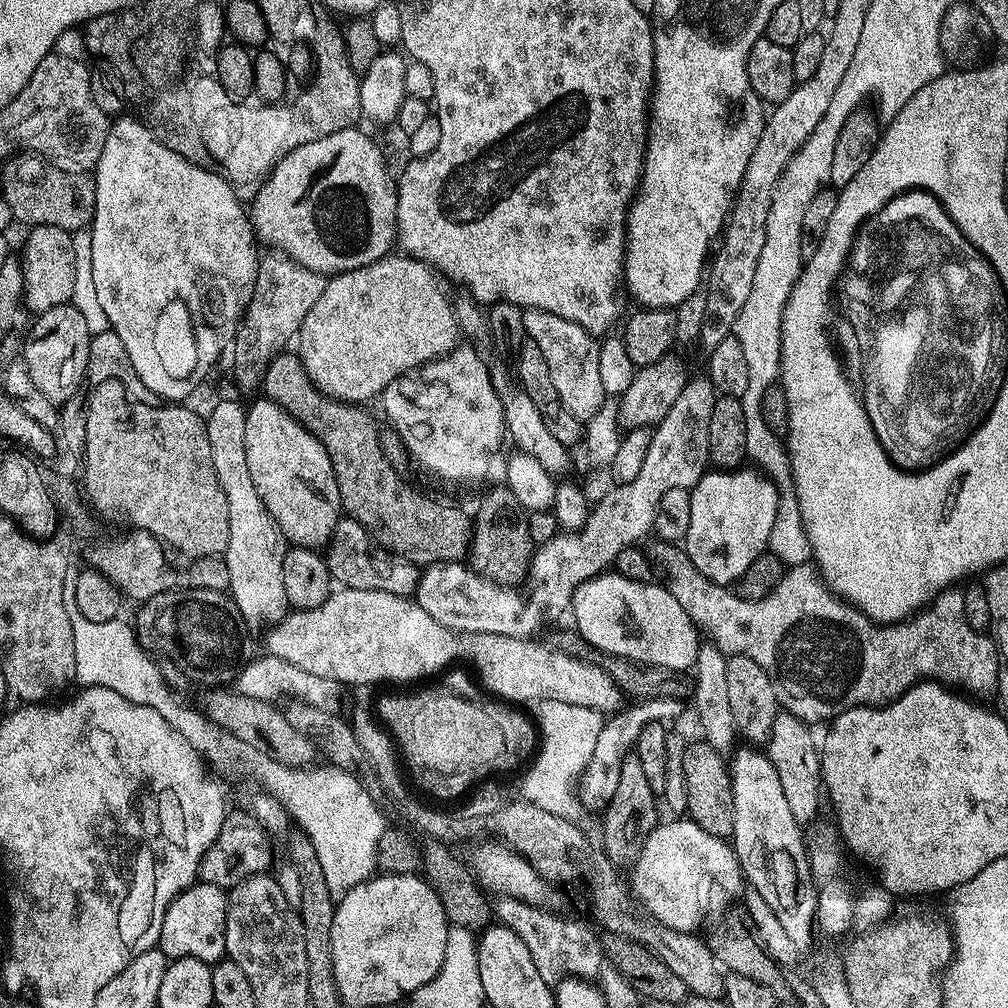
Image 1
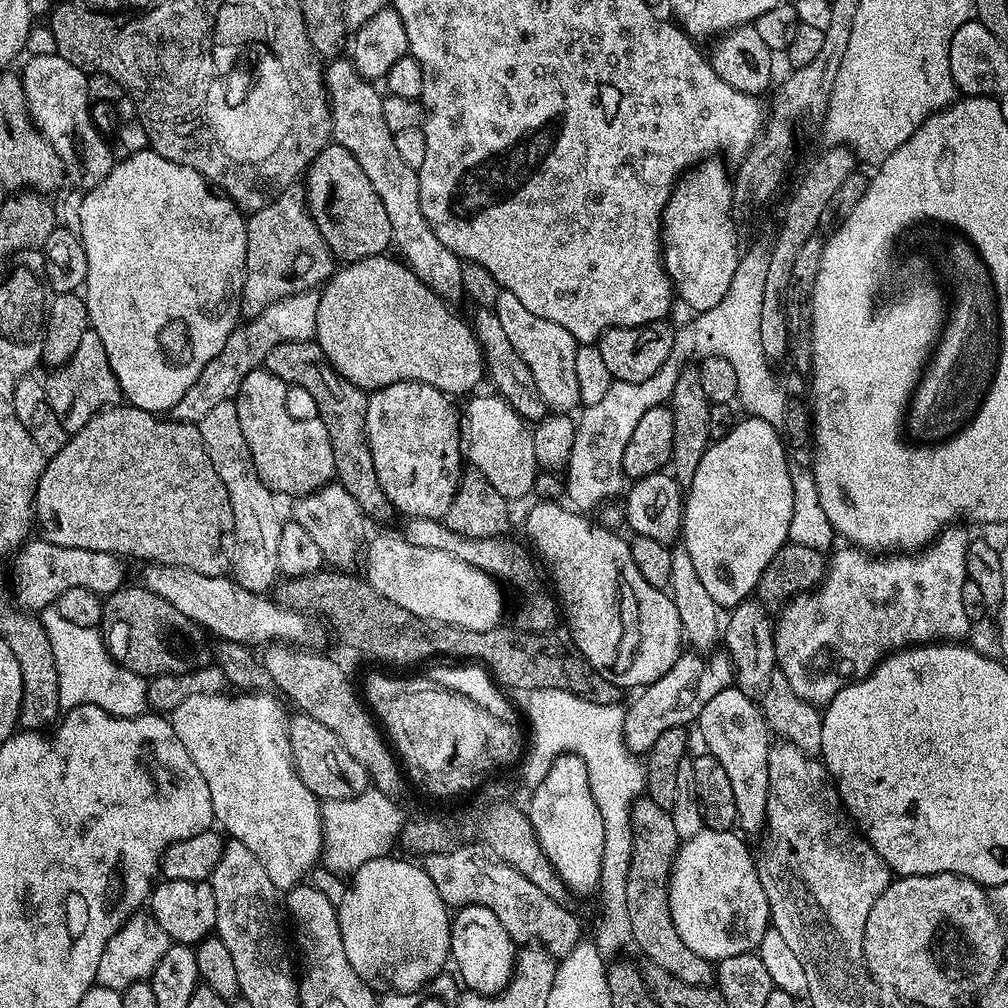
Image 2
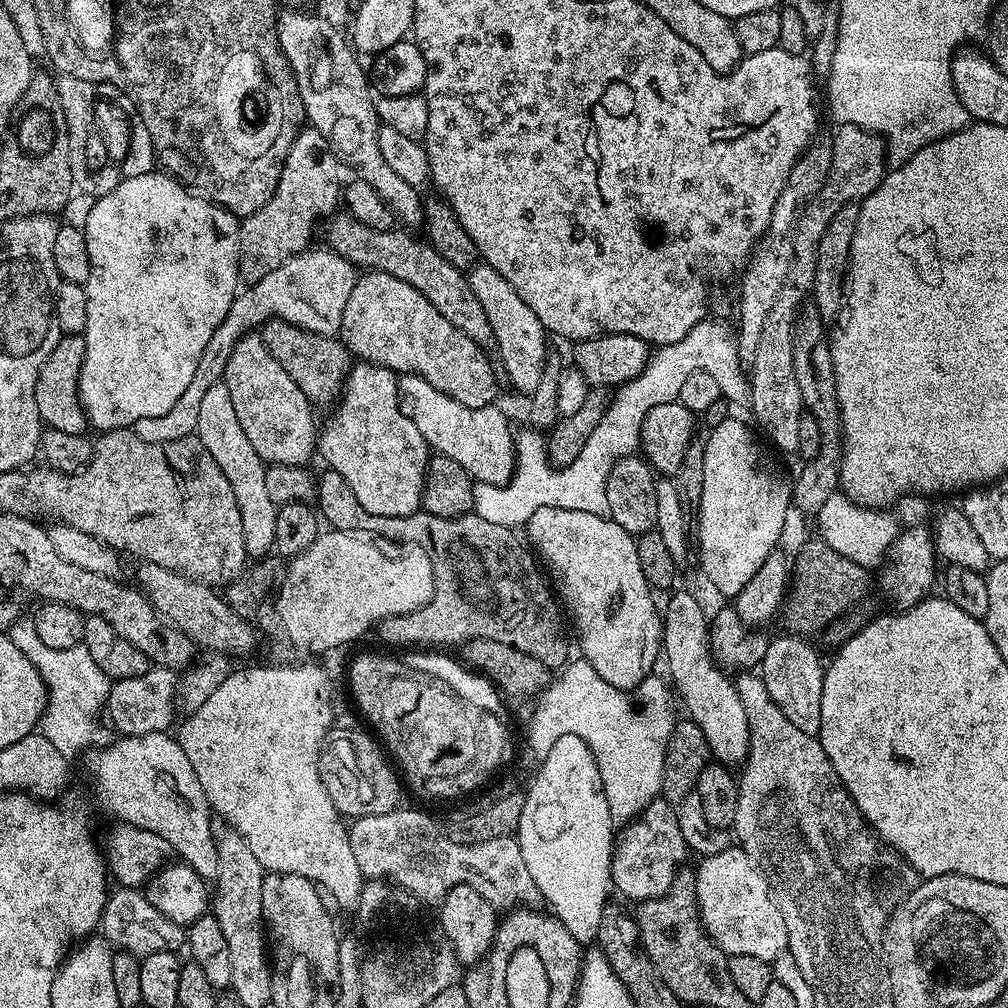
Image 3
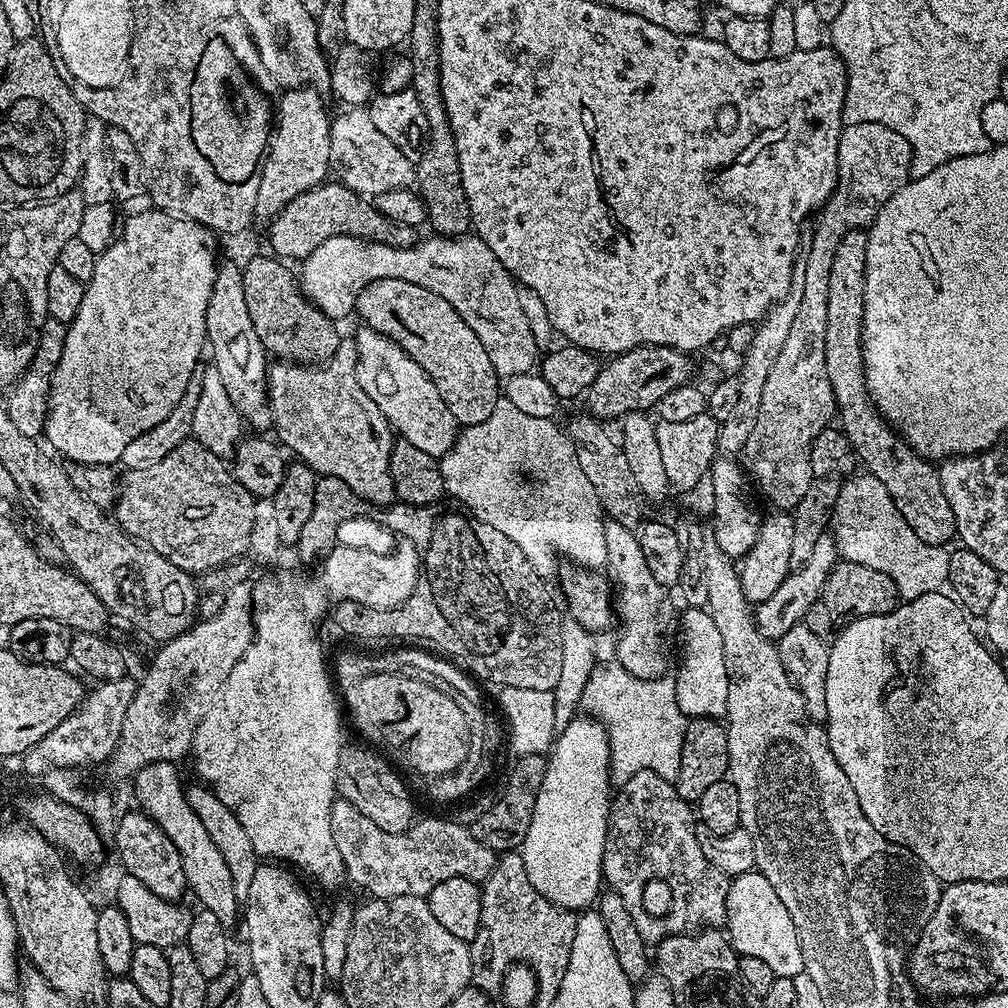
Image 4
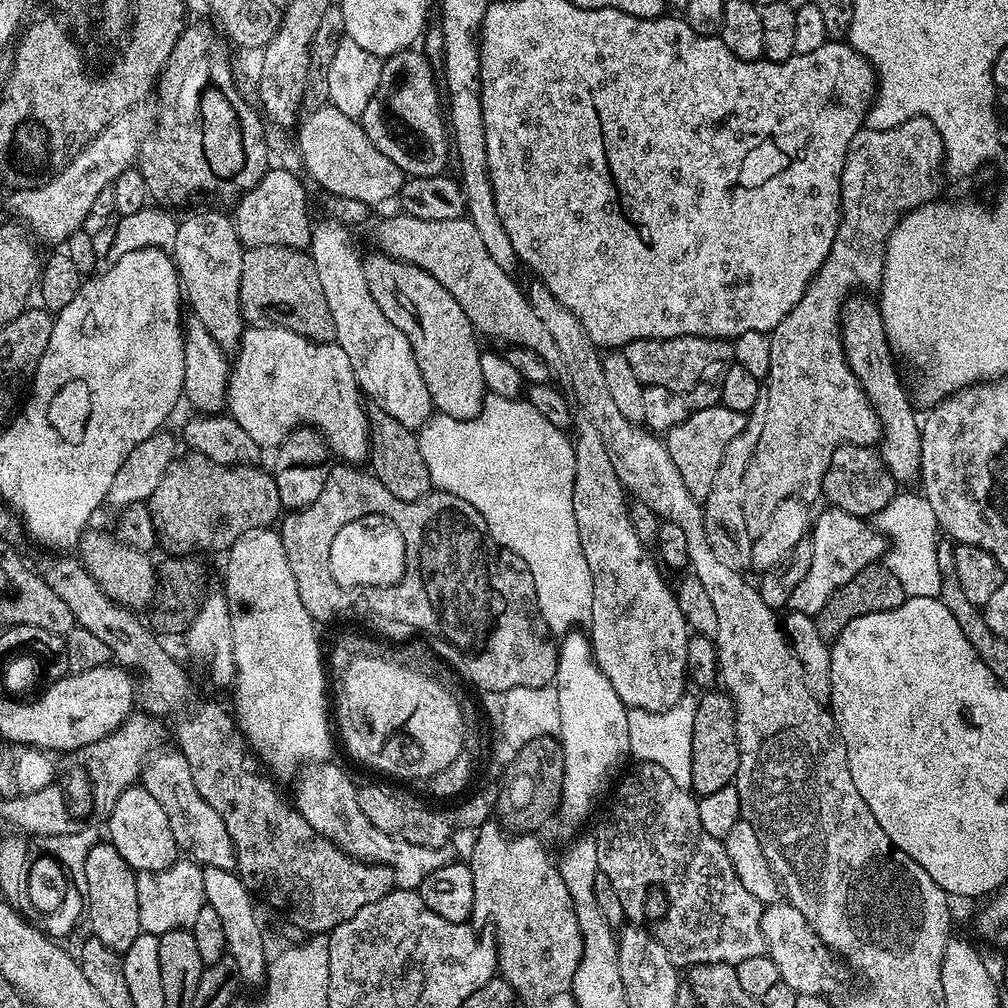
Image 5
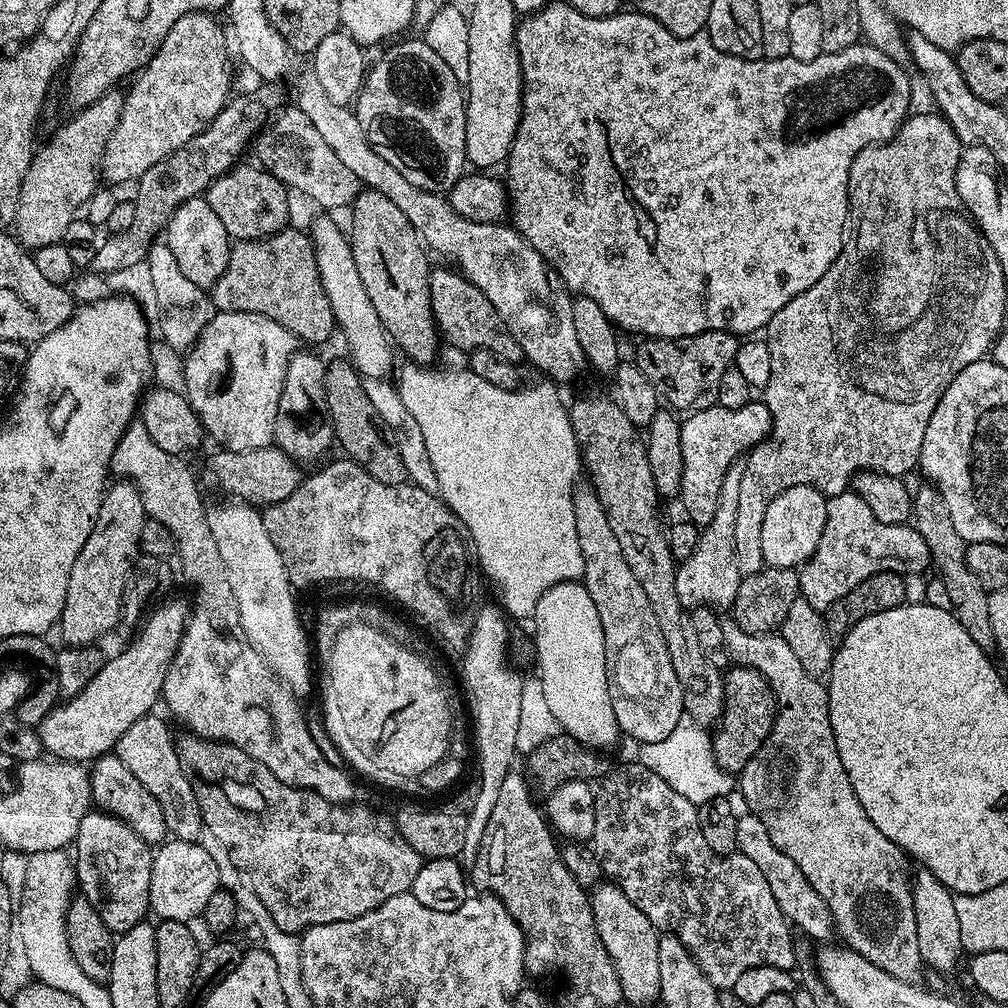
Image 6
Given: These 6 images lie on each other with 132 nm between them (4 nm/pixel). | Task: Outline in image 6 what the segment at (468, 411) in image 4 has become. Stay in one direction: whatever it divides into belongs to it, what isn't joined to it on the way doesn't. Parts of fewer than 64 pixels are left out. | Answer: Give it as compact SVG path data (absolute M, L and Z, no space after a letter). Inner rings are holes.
M361 190L350 205L351 212L350 239L354 266L358 266L362 286L366 286L366 294L370 294L374 310L378 310L378 318L392 337L393 345L401 353L404 351L411 363L435 365L442 337L430 302L429 253L420 235L414 226L410 226L410 218L406 218L406 214L402 214L402 210L398 210L398 206L394 206L394 202L381 192Z

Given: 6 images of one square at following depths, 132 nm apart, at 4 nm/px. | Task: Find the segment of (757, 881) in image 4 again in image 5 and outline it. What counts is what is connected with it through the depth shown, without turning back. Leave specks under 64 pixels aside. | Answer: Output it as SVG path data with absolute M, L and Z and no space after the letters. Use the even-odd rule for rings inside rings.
M787 902L769 904L762 914L762 934L764 935L764 947L766 954L778 966L780 979L786 982L786 986L793 988L797 994L815 996L827 993L832 984L832 975L836 968L832 965L833 953L816 937L816 932L794 905Z

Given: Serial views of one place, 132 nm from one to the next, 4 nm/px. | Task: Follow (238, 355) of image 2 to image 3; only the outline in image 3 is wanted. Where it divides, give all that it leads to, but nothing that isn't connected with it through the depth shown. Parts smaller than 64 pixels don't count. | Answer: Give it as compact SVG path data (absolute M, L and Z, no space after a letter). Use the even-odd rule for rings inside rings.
M327 247L315 248L291 256L282 262L282 266L278 266L278 270L270 270L270 274L266 274L258 283L237 291L230 310L226 310L226 318L222 318L222 326L214 330L206 350L202 350L198 370L194 370L194 378L190 378L190 386L186 386L182 398L178 398L178 402L174 402L166 414L158 414L158 418L138 418L134 425L138 438L161 444L193 435L198 422L198 405L210 386L223 381L226 362L230 362L234 346L244 336L255 333L267 320L279 318L302 330L323 336L336 336L339 333L346 302L350 302L350 290L354 290L358 279L358 269Z

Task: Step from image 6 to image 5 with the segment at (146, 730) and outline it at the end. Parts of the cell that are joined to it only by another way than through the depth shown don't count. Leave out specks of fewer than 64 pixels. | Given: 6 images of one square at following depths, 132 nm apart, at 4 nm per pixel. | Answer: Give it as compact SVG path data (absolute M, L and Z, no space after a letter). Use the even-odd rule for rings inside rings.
M160 750L145 763L142 773L142 787L150 790L150 794L162 806L166 818L170 822L170 831L174 834L177 849L188 848L187 855L197 862L210 862L213 868L236 867L236 847L230 838L222 818L218 818L214 806L198 794L198 786L194 786L194 777L190 774L190 762L178 750L164 752Z

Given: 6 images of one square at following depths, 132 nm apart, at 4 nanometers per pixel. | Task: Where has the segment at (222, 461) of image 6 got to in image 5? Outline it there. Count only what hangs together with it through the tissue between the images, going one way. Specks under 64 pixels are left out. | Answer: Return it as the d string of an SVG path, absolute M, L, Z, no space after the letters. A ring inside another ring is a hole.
M196 451L187 455L173 459L158 482L158 490L146 501L159 543L165 544L169 553L192 554L195 548L223 553L242 534L275 525L281 519L278 486L274 486L271 471L263 472L260 466L250 464L220 465Z

